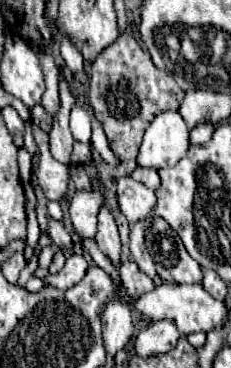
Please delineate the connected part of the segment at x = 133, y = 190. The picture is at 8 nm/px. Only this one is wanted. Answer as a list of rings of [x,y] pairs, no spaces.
[[[124,177],[118,181],[118,205],[126,219],[136,223],[150,217],[152,209],[156,207],[156,193],[132,177]]]

